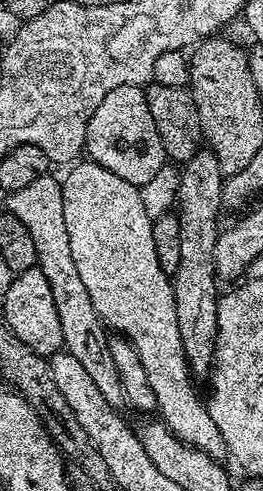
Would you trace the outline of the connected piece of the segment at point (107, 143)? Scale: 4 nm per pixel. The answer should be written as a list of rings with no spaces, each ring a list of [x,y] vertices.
[[[143,86],[116,87],[116,91],[108,91],[108,95],[104,95],[104,103],[96,107],[88,123],[84,153],[89,160],[133,185],[141,187],[155,178],[156,173],[167,164],[168,158],[160,143],[160,135],[156,135],[156,123],[152,123],[152,111],[148,111]]]

